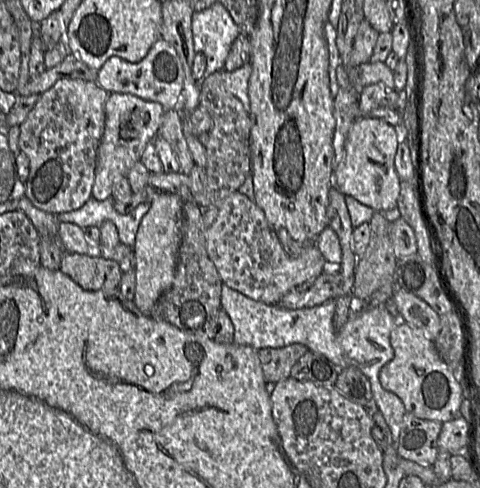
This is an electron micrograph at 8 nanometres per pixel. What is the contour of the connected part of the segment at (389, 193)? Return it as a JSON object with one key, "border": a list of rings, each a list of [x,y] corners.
{"border":[[[358,117],[348,133],[343,159],[333,172],[333,186],[375,212],[385,213],[395,209],[401,183],[394,166],[398,144],[396,127],[379,118]]]}

